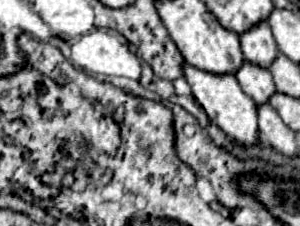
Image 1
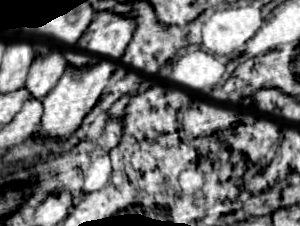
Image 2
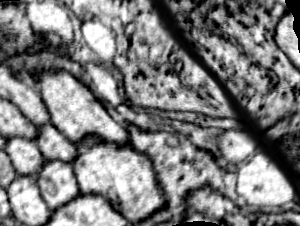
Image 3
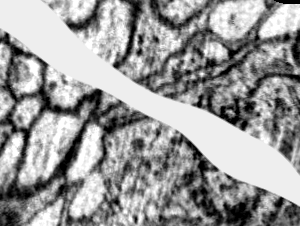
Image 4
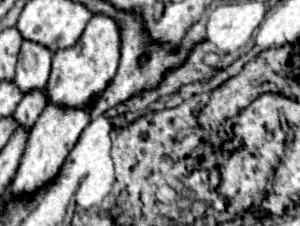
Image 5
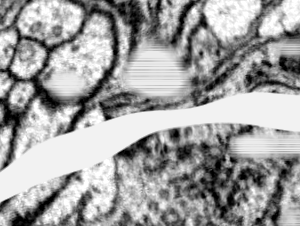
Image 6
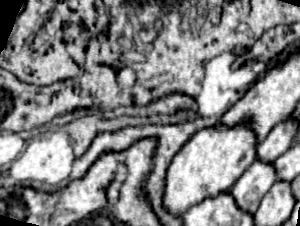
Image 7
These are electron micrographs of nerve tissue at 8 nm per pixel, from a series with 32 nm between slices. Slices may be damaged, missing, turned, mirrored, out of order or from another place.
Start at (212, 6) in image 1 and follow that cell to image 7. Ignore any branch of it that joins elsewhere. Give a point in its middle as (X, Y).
(220, 225)

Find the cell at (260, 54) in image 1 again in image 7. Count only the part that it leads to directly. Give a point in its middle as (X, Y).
(249, 189)

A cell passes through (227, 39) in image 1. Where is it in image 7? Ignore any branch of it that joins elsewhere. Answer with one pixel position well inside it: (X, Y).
(213, 157)

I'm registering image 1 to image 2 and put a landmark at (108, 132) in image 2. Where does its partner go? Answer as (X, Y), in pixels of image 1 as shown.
(194, 145)

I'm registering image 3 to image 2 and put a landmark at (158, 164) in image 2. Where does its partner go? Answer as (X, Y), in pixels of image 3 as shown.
(159, 39)

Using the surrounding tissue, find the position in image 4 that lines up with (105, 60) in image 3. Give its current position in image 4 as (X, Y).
(90, 177)

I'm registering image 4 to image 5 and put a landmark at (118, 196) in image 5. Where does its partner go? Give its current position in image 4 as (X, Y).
(109, 209)

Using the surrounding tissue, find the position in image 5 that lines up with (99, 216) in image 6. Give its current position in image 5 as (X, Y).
(95, 199)

